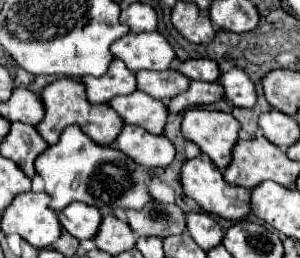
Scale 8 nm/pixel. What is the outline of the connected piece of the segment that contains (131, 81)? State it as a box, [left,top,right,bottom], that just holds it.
[83,59,137,103]

